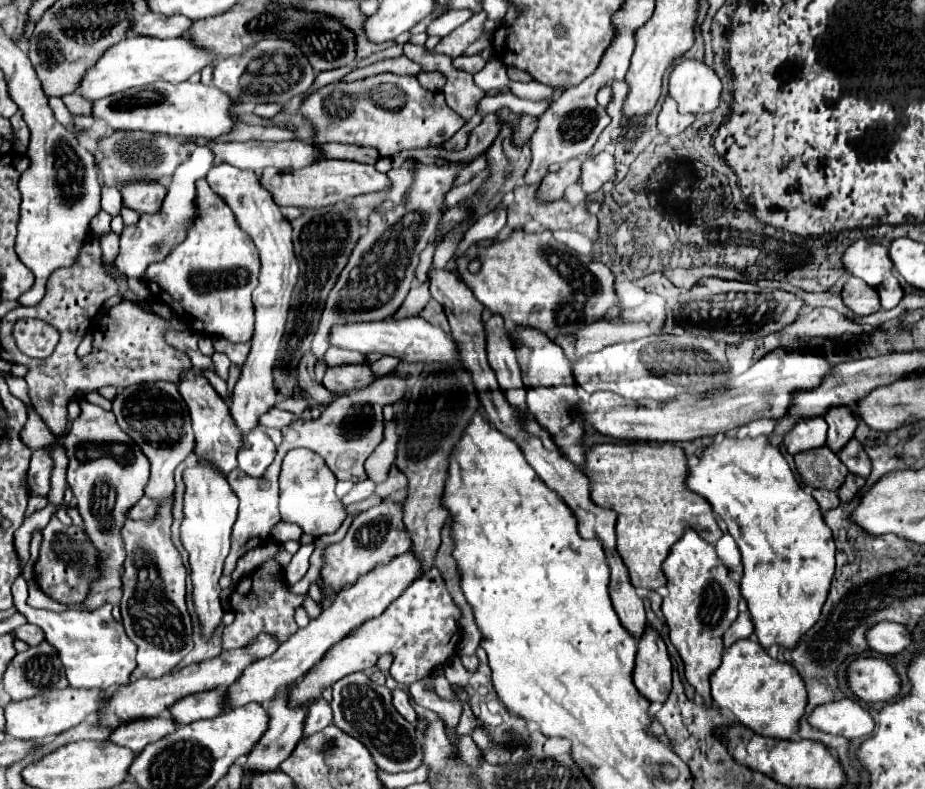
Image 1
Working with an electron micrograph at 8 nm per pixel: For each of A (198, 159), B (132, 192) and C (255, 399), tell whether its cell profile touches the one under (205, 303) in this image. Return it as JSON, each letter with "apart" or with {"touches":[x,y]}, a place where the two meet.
{"A":{"touches":[188,229]},"B":"apart","C":{"touches":[254,246]}}

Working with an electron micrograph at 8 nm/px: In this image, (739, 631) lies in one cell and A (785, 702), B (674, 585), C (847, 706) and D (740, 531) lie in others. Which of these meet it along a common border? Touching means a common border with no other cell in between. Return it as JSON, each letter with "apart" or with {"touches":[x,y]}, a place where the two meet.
{"A":{"touches":[737,640]},"B":{"touches":[725,631]},"C":"apart","D":{"touches":[752,624]}}

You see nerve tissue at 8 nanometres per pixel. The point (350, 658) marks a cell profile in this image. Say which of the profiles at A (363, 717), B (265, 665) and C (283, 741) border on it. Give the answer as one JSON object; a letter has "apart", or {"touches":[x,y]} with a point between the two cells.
{"A":{"touches":[346,675]},"B":{"touches":[357,628]},"C":{"touches":[290,701]}}

